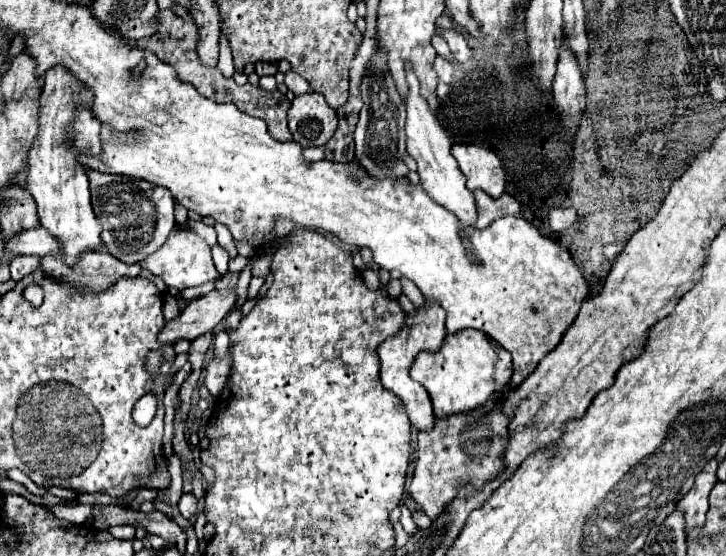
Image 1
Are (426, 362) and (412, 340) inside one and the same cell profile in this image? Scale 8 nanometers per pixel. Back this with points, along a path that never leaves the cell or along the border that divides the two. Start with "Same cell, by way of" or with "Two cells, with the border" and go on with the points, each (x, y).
Two cells, with the border (436, 419), (429, 393), (427, 393), (425, 387), (411, 377), (410, 372), (417, 355), (422, 352), (439, 351), (448, 334)

